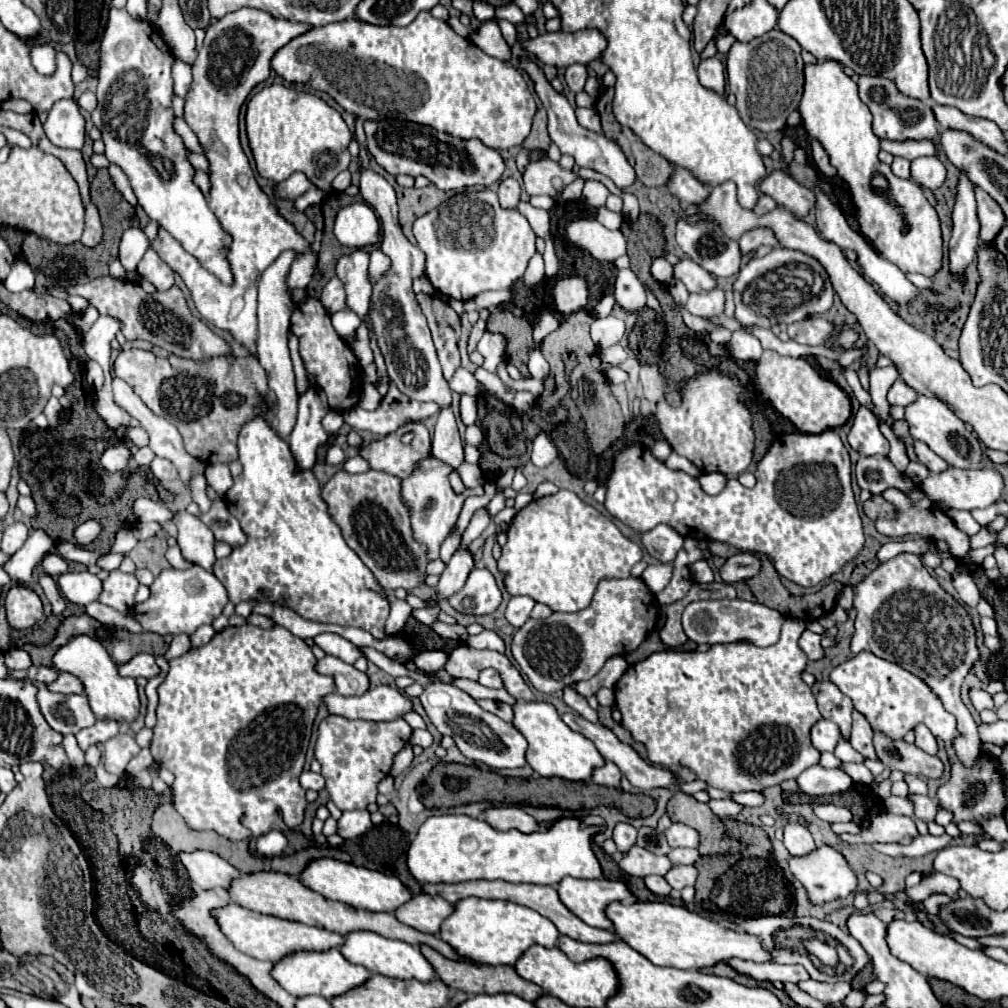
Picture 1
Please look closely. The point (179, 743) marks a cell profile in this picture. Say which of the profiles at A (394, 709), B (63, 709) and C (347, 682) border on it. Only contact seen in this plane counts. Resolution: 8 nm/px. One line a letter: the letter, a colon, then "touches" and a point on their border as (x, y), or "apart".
A: touches (326, 695)
B: apart
C: touches (326, 674)

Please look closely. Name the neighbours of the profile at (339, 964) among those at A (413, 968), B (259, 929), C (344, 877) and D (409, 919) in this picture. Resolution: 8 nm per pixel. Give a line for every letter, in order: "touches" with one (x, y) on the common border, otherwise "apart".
A: touches (353, 962)
B: touches (306, 951)
C: apart
D: apart

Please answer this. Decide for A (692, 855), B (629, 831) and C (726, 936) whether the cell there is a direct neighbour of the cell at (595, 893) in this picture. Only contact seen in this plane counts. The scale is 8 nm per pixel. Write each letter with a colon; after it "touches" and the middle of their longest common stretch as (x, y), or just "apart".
A: apart
B: apart
C: touches (618, 902)

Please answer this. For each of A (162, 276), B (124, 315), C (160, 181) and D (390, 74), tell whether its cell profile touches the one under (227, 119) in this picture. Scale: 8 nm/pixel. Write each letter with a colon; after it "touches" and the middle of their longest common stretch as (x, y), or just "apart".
A: touches (162, 259)
B: touches (206, 322)
C: touches (196, 256)
D: touches (286, 44)

